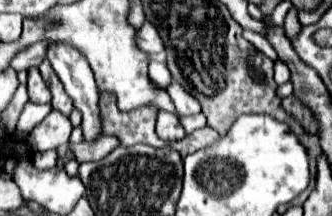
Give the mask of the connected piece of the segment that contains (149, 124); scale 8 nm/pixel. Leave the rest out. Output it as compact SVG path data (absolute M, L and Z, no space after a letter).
M101 94L99 108L101 108L103 136L115 136L121 146L133 146L133 144L149 144L155 148L171 146L171 142L165 142L155 134L157 108L143 106L131 112L121 112L117 110L113 94Z

